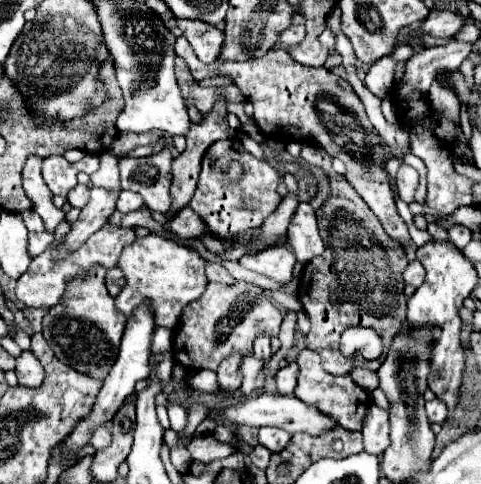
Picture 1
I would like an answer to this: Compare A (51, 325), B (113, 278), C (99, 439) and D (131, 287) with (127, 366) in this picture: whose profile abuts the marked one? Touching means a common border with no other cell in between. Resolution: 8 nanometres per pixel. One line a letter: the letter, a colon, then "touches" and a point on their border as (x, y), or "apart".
A: touches (120, 341)
B: apart
C: touches (92, 429)
D: touches (152, 308)

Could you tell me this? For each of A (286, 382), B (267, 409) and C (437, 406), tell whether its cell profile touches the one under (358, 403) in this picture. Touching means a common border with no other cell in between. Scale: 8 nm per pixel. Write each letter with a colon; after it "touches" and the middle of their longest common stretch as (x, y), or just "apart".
A: touches (297, 376)
B: touches (318, 408)
C: apart

